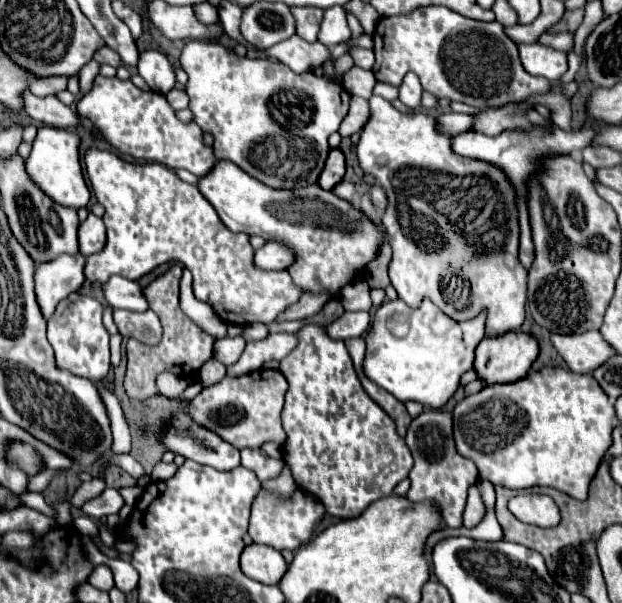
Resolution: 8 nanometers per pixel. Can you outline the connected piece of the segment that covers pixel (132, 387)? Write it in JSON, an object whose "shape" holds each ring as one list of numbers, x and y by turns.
{"shape":[[174,265,168,273,160,275,158,279,152,281,148,286,143,288,149,308,156,310,156,314,164,325,164,335,160,345,156,347,146,347,136,339,129,339,126,345,127,354,127,370,124,378,124,388,128,397,132,399,148,399,154,393,158,393,156,387,156,377,162,371,170,371,178,377,186,377,190,373,196,373,210,357,212,357,212,349,214,349,214,337,208,335,206,331,202,331,188,315,184,315,184,311,178,305,178,283,182,277,182,269,178,265]]}

